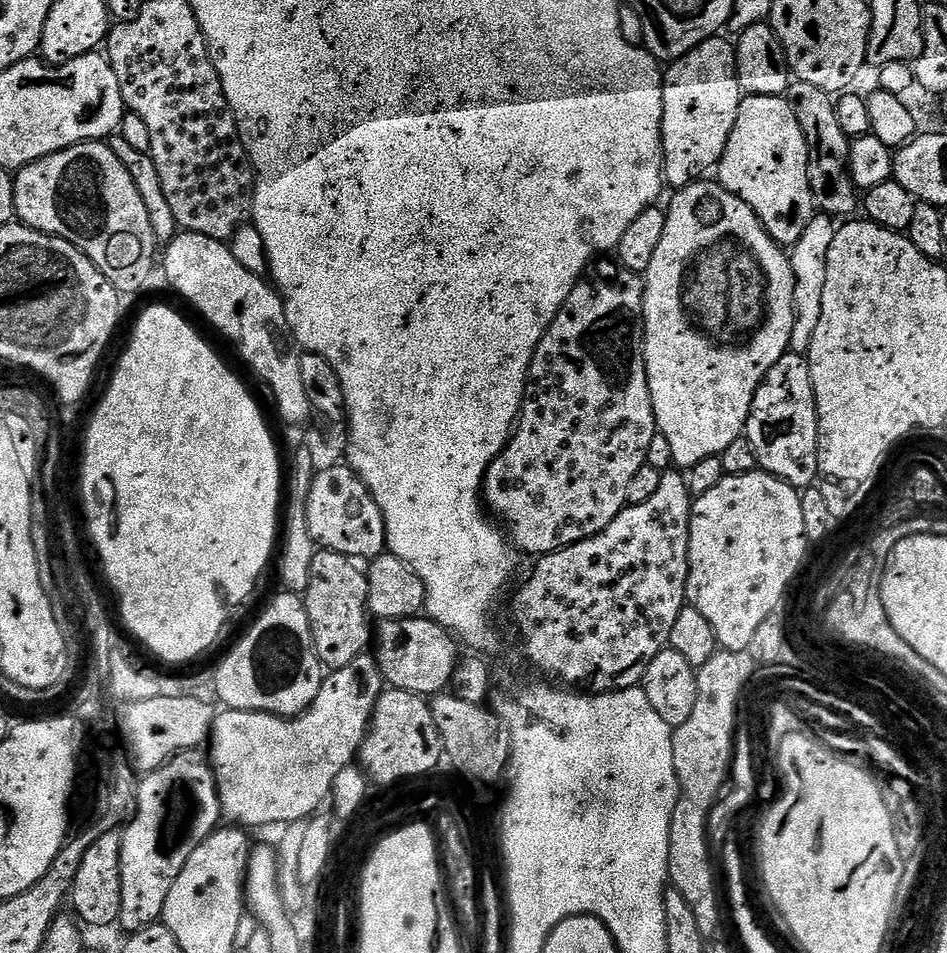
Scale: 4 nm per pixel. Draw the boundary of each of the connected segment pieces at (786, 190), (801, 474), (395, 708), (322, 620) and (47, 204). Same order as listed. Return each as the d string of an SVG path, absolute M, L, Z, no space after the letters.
M744 96L726 150L718 165L718 183L733 192L762 222L775 244L791 246L802 238L806 226L818 214L816 199L808 186L806 134L794 118L784 96Z
M789 351L766 374L754 394L746 435L754 446L757 465L797 490L811 488L818 480L818 418L810 366L799 352Z
M389 687L376 703L376 713L358 753L359 763L375 783L396 780L396 776L410 776L414 780L427 777L432 764L436 764L436 756L445 759L444 743L442 738L436 740L437 732L431 703L425 697Z
M327 550L317 551L314 562L310 562L310 582L302 599L310 618L314 650L328 670L350 666L354 658L369 651L373 621L368 611L368 577L359 566L355 559Z
M88 140L84 144L75 144L60 152L50 154L46 158L35 160L33 164L28 164L15 173L14 183L16 185L16 216L19 223L44 232L47 236L57 236L73 244L83 256L88 256L90 262L94 262L96 269L122 294L138 291L151 278L152 267L155 264L157 267L158 264L158 241L154 234L154 226L150 226L150 214L146 214L146 205L142 203L142 194L138 194L138 186L134 186L134 178L130 178L130 170L126 170L126 166L122 166L122 162L118 162L118 154L114 154L114 150L110 150L107 142Z

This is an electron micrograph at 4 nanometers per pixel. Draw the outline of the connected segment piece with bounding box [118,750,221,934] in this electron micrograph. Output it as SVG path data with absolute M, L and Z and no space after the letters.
M185 750L172 757L167 764L162 765L160 768L147 773L139 781L136 789L136 815L128 821L126 827L122 832L122 850L120 851L120 918L118 921L119 927L125 928L125 933L131 934L133 932L141 932L143 928L148 928L151 924L157 923L163 917L164 907L166 906L166 894L170 894L170 889L173 888L174 882L178 882L178 874L182 874L182 870L186 866L186 862L190 858L194 841L197 839L196 832L204 834L213 827L212 824L221 815L220 811L220 798L216 790L216 777L210 767L209 761L206 759L205 753L200 750Z

